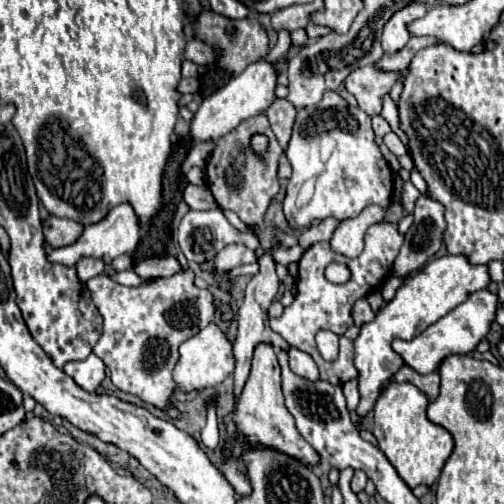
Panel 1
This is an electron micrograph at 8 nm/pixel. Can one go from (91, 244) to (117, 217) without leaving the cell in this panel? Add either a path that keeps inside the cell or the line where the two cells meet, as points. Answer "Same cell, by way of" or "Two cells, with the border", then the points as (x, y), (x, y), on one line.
Same cell, by way of (102, 228)

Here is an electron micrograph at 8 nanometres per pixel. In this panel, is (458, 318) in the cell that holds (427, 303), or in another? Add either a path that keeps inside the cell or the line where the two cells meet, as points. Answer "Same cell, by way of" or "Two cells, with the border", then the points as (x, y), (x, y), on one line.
Two cells, with the border (429, 326), (439, 321), (441, 317), (447, 315), (449, 311), (452, 311), (457, 305), (464, 303), (464, 300), (466, 300)

